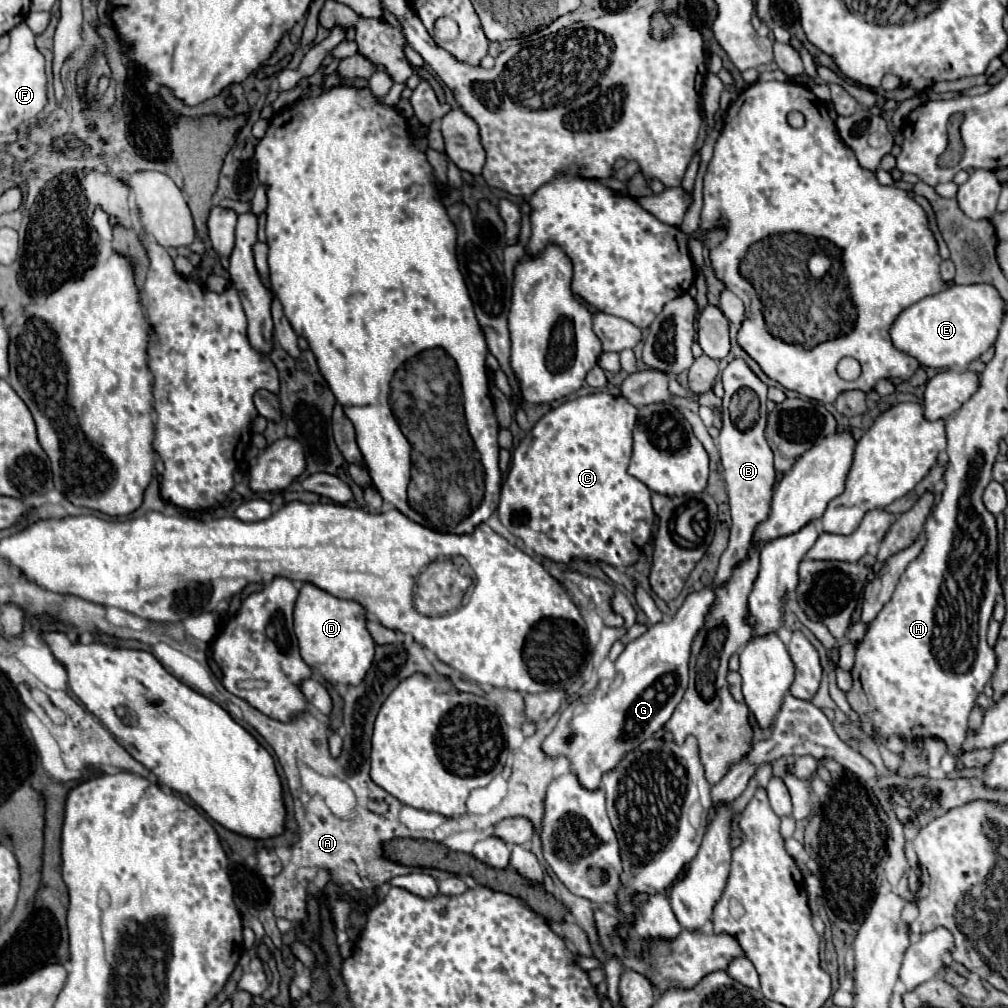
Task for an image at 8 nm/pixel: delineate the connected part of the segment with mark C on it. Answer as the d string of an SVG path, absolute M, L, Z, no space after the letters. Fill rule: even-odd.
M611 393L577 397L543 415L515 449L507 481L501 489L497 517L509 533L523 539L529 551L559 563L567 563L571 557L601 559L613 567L635 563L641 547L651 537L655 521L651 491L627 473L637 415L639 409L635 405L625 397L615 397Z

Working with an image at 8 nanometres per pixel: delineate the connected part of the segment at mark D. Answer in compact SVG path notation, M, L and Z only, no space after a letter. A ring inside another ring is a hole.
M303 583L295 603L295 635L303 661L315 675L323 675L333 685L357 685L371 667L375 643L367 631L367 615L361 603L327 595L313 583Z

